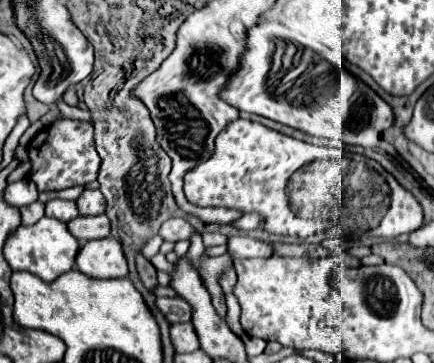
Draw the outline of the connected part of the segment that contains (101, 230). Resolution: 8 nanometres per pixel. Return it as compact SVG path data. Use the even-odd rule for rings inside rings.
M96 215L96 217L76 217L68 223L70 233L80 241L94 241L94 239L104 239L110 235L110 219L106 215Z

